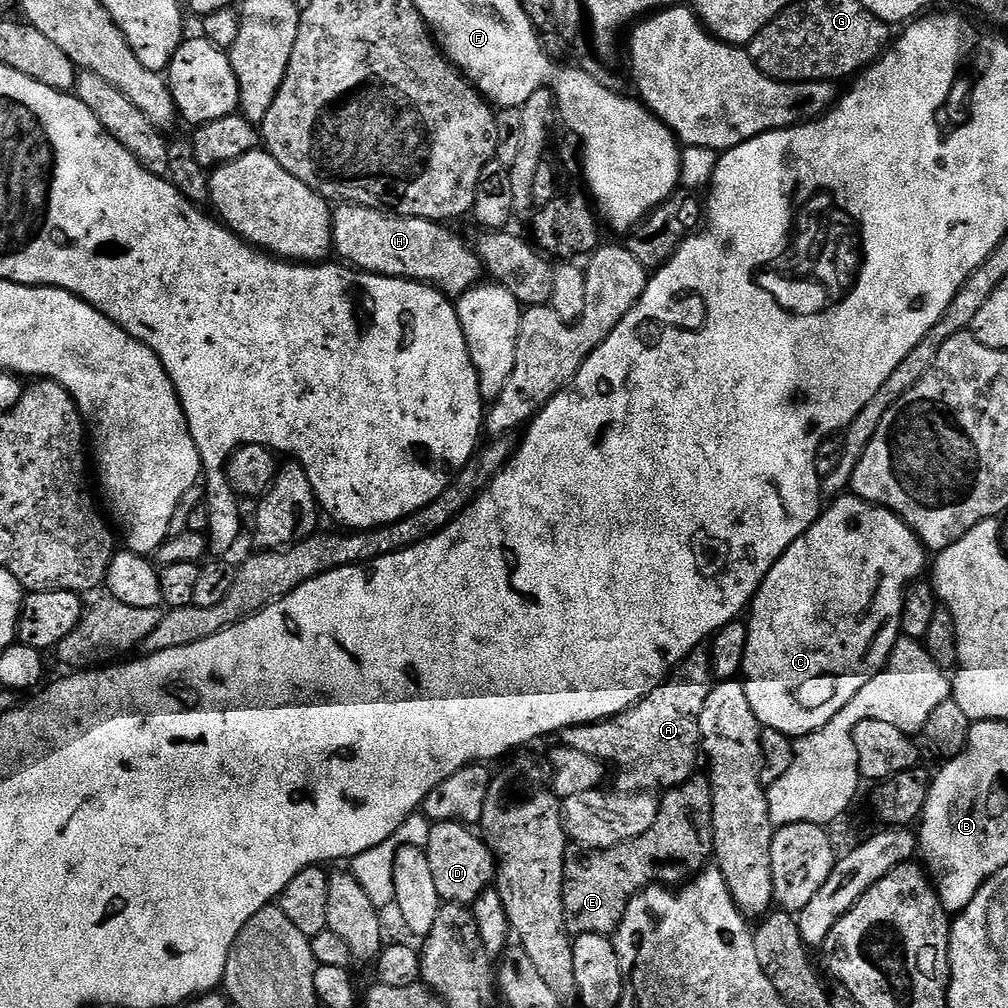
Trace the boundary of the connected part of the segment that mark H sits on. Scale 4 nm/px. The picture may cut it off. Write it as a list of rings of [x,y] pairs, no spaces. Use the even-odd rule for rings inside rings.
[[[340,204],[333,211],[330,225],[332,246],[341,261],[362,272],[373,272],[376,276],[389,276],[399,280],[417,280],[419,284],[429,284],[449,298],[460,296],[474,285],[481,283],[482,265],[480,257],[451,232],[451,227],[434,220],[410,218],[385,214],[379,208],[363,208],[361,204]]]

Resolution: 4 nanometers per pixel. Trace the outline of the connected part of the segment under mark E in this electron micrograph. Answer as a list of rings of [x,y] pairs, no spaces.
[[[697,774],[691,776],[686,783],[679,784],[676,788],[667,789],[659,797],[659,802],[660,809],[658,810],[658,818],[654,818],[654,826],[650,826],[650,830],[646,830],[646,834],[642,834],[630,842],[622,842],[613,848],[598,848],[595,850],[581,850],[576,846],[569,847],[566,854],[566,862],[564,863],[564,913],[566,914],[566,926],[573,937],[578,937],[582,934],[602,934],[603,936],[611,937],[615,933],[617,926],[624,921],[626,906],[642,889],[653,886],[680,886],[709,867],[710,861],[713,859],[714,814],[712,813],[712,787],[710,786],[707,775]]]

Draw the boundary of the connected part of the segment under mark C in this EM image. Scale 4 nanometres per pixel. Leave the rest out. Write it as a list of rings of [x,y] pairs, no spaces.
[[[855,494],[837,496],[829,504],[774,562],[746,612],[748,637],[742,669],[746,698],[761,729],[778,730],[793,738],[826,726],[870,678],[883,670],[901,635],[904,592],[926,572],[924,545],[889,508],[879,508]]]

